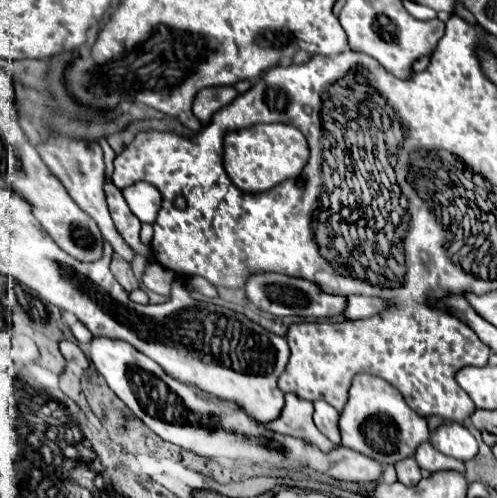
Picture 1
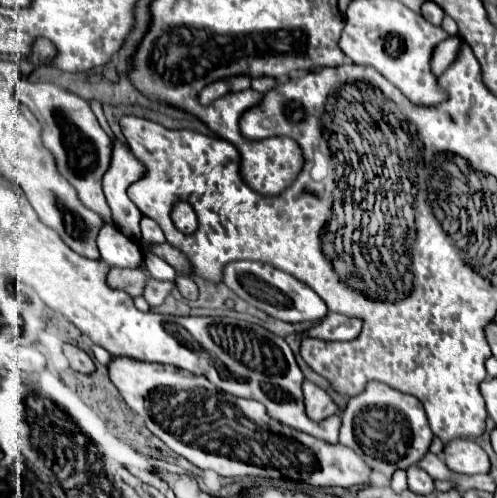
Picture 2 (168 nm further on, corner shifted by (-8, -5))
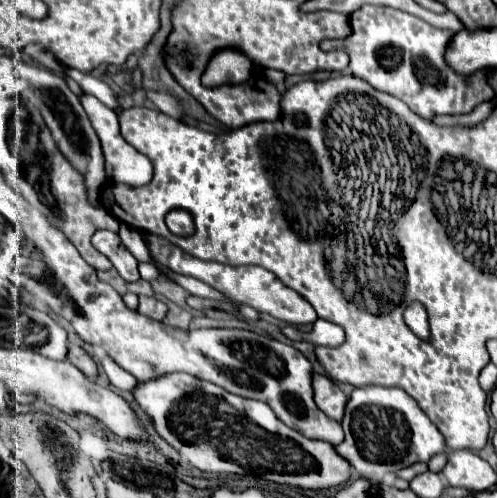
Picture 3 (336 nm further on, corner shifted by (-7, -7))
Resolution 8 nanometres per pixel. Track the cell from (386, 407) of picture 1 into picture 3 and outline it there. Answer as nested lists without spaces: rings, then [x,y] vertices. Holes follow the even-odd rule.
[[[355,388],[341,424],[345,430],[345,440],[335,450],[347,458],[363,478],[387,476],[415,462],[429,462],[431,456],[445,450],[445,442],[437,432],[437,426],[401,388]]]

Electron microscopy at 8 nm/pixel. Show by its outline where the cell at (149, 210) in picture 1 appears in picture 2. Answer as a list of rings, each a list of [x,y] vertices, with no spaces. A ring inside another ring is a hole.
[[[142,218],[142,224],[140,224],[140,228],[142,228],[142,238],[140,238],[140,246],[148,246],[148,244],[162,244],[166,238],[164,238],[164,234],[162,234],[162,230],[160,230],[160,226],[154,222],[154,220],[150,220],[150,218]]]

